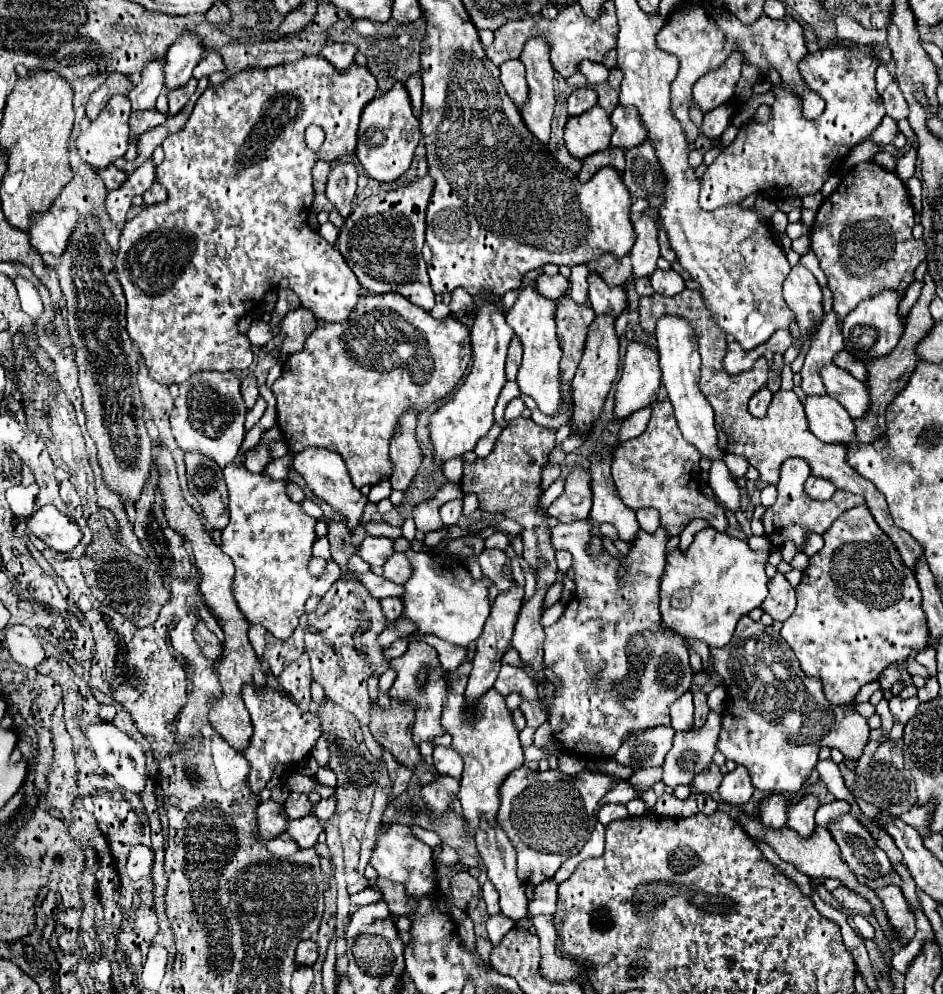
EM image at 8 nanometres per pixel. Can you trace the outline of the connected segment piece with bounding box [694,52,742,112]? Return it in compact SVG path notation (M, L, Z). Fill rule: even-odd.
M736 52L732 54L718 70L704 74L694 86L694 102L700 106L702 112L710 112L718 108L722 102L734 98L734 86L740 78L742 70L742 56Z

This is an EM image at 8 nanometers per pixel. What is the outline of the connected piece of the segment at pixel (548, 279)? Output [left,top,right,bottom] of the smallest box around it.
[536,274,568,300]

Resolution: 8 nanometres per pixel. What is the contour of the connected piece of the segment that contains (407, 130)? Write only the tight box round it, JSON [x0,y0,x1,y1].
[356,84,420,182]

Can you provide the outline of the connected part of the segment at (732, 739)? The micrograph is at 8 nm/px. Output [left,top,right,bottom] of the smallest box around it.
[710,616,870,794]

